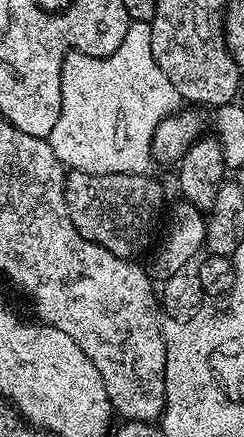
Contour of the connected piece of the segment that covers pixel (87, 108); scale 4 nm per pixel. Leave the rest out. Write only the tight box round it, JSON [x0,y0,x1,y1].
[50,20,180,175]

